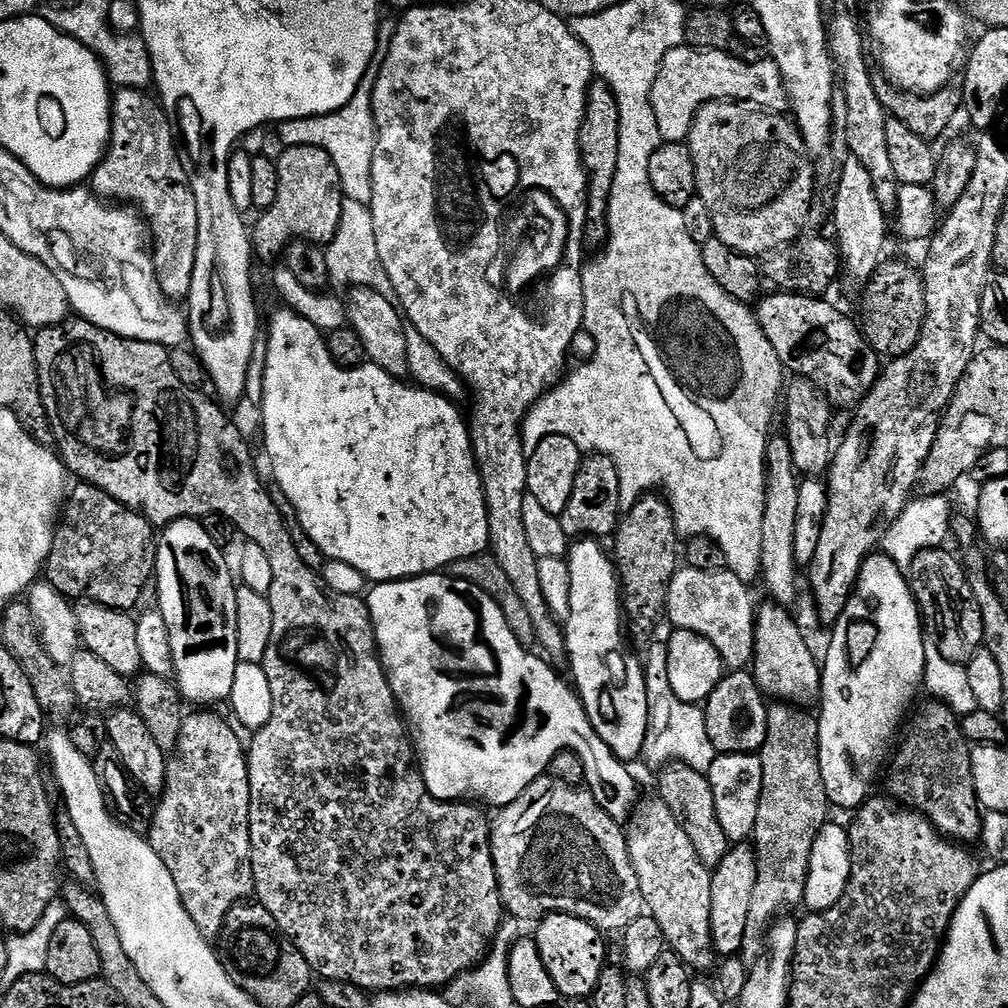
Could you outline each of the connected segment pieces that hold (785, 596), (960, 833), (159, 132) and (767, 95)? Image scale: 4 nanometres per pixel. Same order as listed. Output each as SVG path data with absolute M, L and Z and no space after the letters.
M787 439L769 441L767 448L767 498L762 526L762 554L760 555L761 581L769 599L785 608L793 607L798 598L798 565L794 550L794 528L797 525L798 474L793 464L793 454Z
M935 698L927 702L915 709L916 717L914 712L907 721L904 741L902 736L900 749L898 744L891 757L887 795L897 804L920 812L941 836L972 846L980 839L982 809L974 790L970 745L962 734L956 713Z
M121 88L115 93L110 147L90 177L90 188L105 201L138 206L150 225L160 289L173 301L180 302L187 297L194 274L198 206L178 151L172 121L148 94L139 88Z
M681 46L670 50L670 54L666 54L652 87L652 109L654 118L658 122L661 141L665 144L685 143L696 113L704 104L713 104L716 100L747 102L749 105L764 109L765 112L777 114L787 113L790 108L788 91L775 60L765 58L755 60L753 64L747 64L725 52L706 52L699 48Z

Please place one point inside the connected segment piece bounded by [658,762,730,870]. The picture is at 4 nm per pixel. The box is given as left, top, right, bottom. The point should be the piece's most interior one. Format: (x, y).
(686, 792)

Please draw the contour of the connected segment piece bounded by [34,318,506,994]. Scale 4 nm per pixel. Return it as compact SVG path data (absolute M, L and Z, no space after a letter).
M69 318L53 328L40 328L34 339L40 389L44 408L48 411L48 422L52 425L54 444L65 469L73 477L80 476L76 478L83 483L93 484L118 503L139 510L153 526L167 526L176 520L200 520L204 516L225 516L245 536L245 541L262 546L272 567L274 582L270 582L267 597L270 610L274 613L274 627L262 667L266 678L270 678L274 714L270 714L270 722L266 722L266 726L253 735L256 737L252 744L250 740L246 748L250 774L250 846L255 899L263 908L270 910L280 931L298 949L302 958L306 958L313 973L317 977L325 976L325 981L352 983L369 994L379 994L401 990L440 990L460 975L471 973L487 957L495 934L506 919L500 883L492 861L490 820L484 817L485 809L475 803L435 800L428 792L414 759L414 744L409 729L380 662L376 627L372 624L367 603L358 596L334 594L334 590L327 588L323 579L312 572L302 558L298 558L294 538L290 538L290 530L286 530L286 522L282 514L278 514L278 506L274 506L271 491L267 487L264 489L256 473L252 448L244 441L239 426L219 408L221 405L211 395L203 396L203 391L186 386L182 378L174 380L174 384L183 386L168 386L172 384L174 366L170 366L169 349L165 345L115 336L113 332L94 326L89 320L79 318Z

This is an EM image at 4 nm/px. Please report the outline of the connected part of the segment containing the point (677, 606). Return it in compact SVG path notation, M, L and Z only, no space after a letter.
M687 566L681 567L676 576L670 582L668 591L667 623L672 623L673 629L681 628L690 630L702 638L709 640L718 650L718 654L724 659L725 669L744 670L753 663L755 652L755 630L757 605L752 604L752 596L748 593L749 585L740 580L733 572L707 572L706 570L694 570Z

